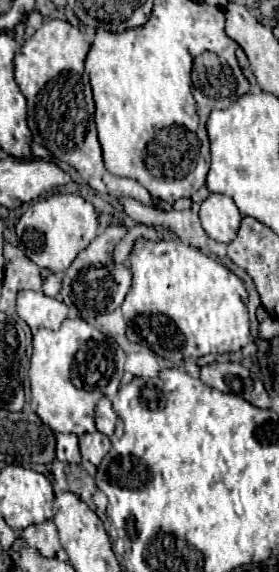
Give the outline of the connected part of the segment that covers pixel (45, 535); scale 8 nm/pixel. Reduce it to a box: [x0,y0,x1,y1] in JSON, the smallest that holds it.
[18,520,60,556]

